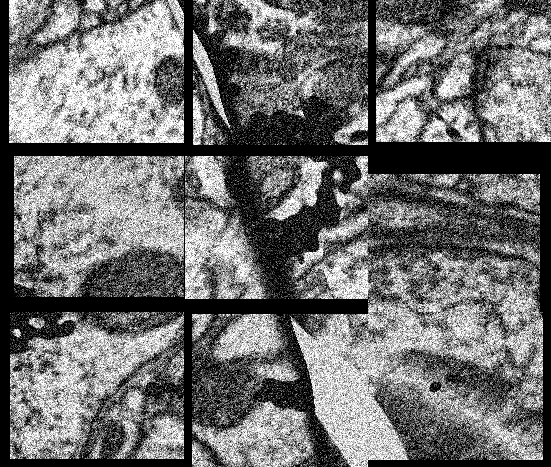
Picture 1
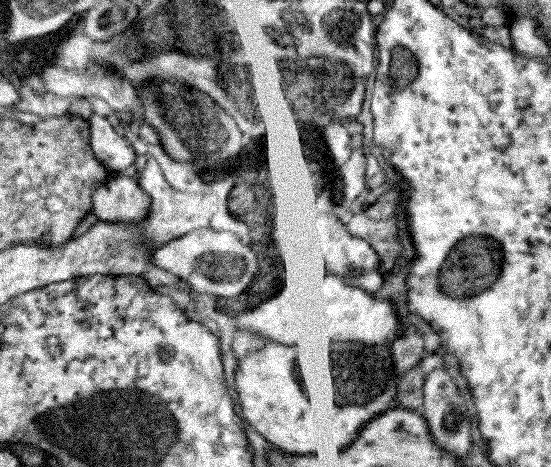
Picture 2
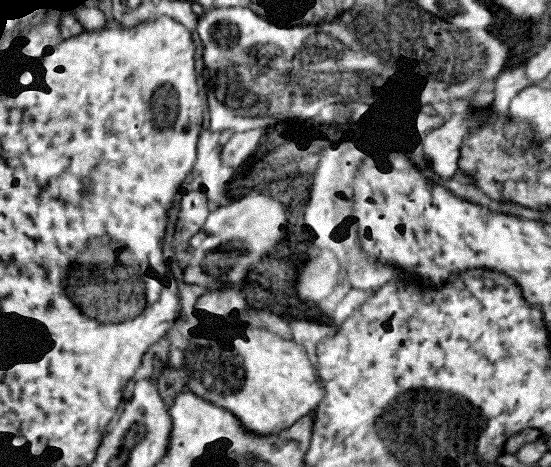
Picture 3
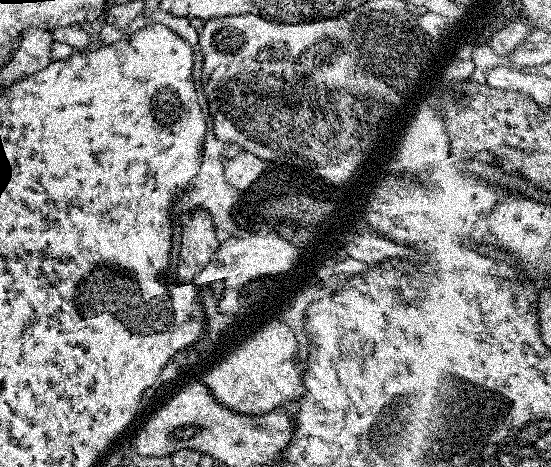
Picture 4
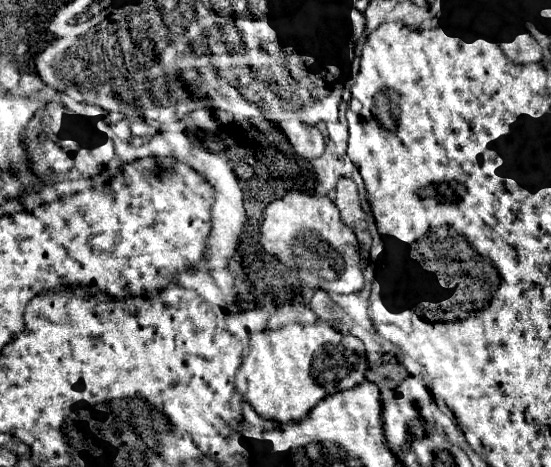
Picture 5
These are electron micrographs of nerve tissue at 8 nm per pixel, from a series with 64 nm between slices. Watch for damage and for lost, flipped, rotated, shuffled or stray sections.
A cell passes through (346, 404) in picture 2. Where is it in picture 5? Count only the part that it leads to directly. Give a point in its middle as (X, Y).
(286, 373)

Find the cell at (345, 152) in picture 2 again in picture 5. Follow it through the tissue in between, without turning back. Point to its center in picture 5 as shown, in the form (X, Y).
(308, 144)

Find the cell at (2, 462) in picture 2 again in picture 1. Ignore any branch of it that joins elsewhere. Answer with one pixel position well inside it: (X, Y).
(537, 432)

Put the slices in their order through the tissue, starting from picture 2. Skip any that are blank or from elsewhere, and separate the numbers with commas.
2, 1, 4, 3, 5

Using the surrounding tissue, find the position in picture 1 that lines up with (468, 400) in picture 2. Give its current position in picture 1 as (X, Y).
(99, 410)

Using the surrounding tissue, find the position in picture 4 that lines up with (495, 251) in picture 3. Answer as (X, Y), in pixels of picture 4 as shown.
(504, 238)

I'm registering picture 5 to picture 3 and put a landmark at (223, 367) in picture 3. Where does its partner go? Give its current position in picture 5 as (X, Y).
(332, 364)

